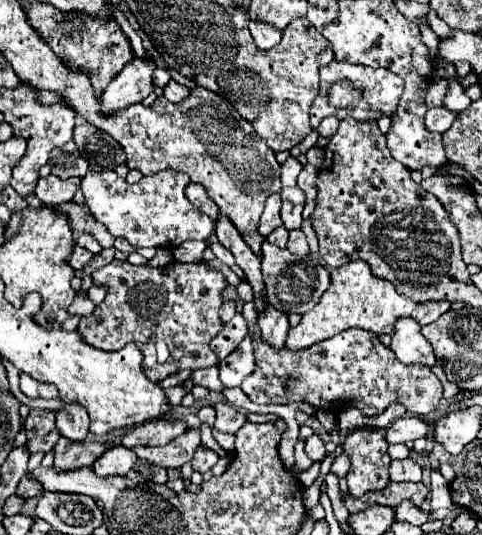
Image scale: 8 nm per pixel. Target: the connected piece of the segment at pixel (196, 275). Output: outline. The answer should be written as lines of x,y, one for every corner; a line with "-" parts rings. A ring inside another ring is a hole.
112,260
108,266
92,272
92,280
94,280
94,284
106,286
108,294
106,294
104,302
98,304
90,316
80,318
78,332
86,344
100,348
100,350
114,350
114,348
126,346
128,342
134,342
140,348
140,352
144,354
144,362
142,362
144,372
152,382
160,382
166,376
176,374
178,370
184,370
184,368
196,370
196,368
218,366
218,356
212,354
208,344
224,326
220,320
218,308
222,306
220,292
224,290
224,286
228,282
220,272
214,272
204,262
196,262
196,264
172,262
162,268
152,268
152,266
134,266
130,262
-
160,340
168,344
170,356
158,356
156,344

